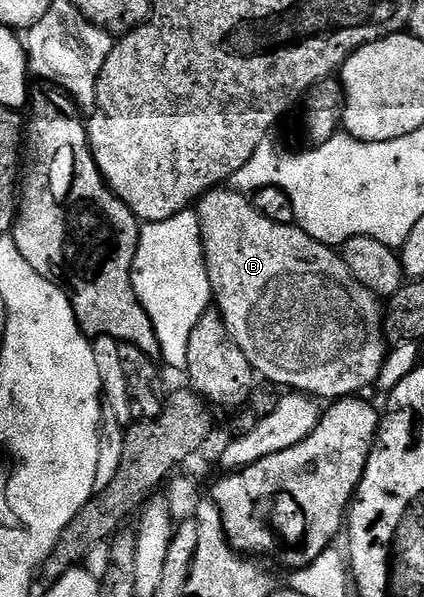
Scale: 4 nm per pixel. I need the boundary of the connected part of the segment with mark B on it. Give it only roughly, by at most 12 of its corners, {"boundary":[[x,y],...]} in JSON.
{"boundary":[[235,188],[198,202],[215,309],[253,370],[374,385],[381,299]]}

